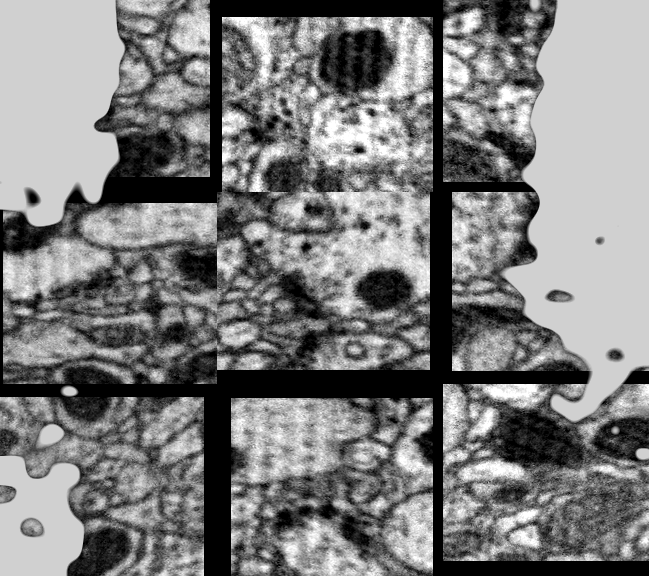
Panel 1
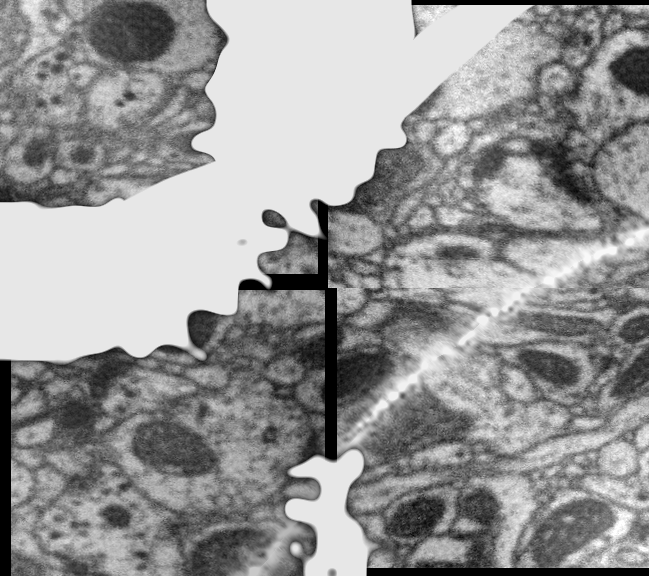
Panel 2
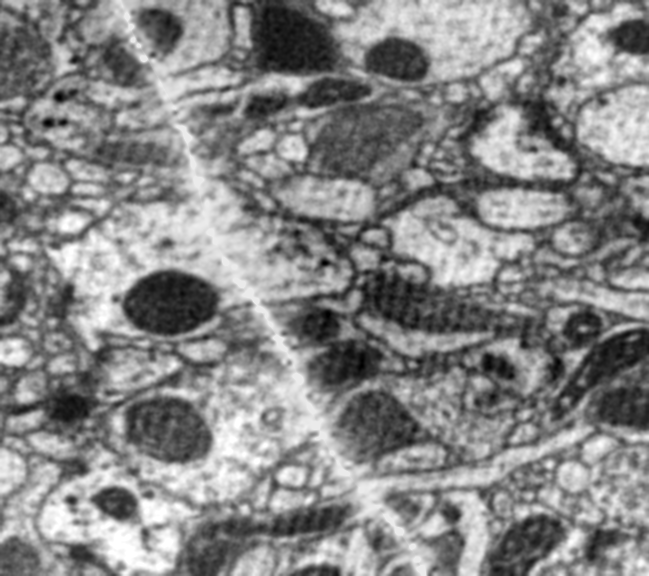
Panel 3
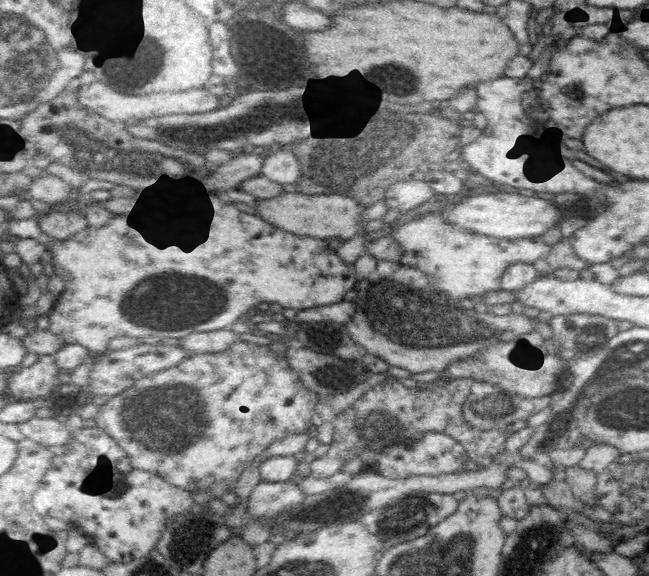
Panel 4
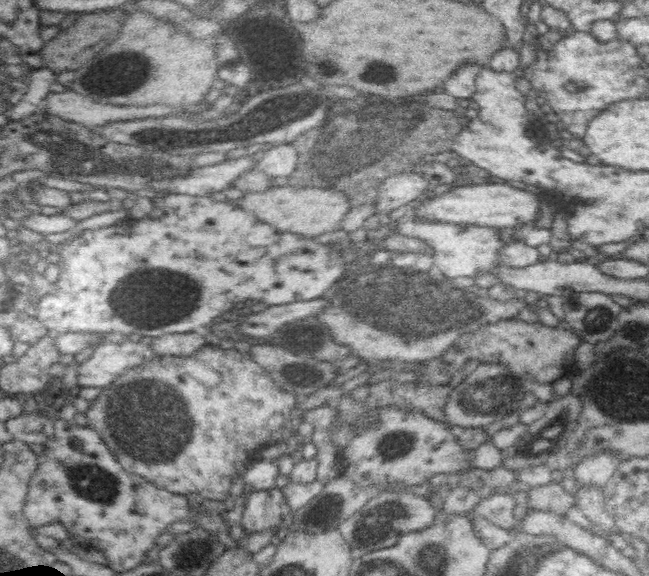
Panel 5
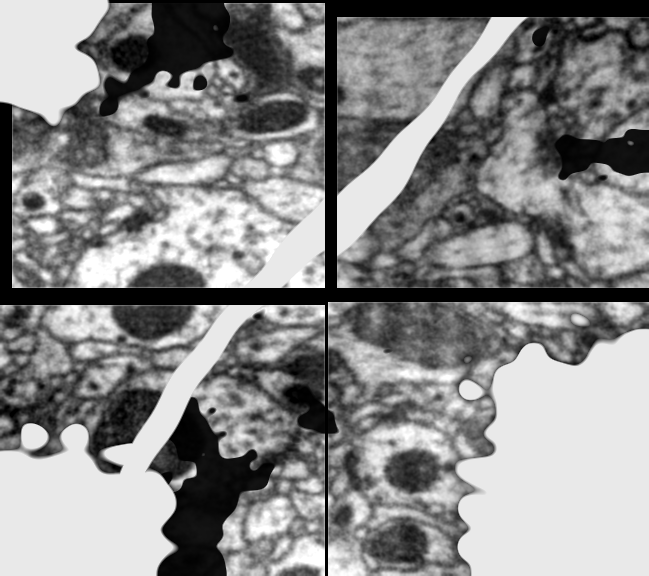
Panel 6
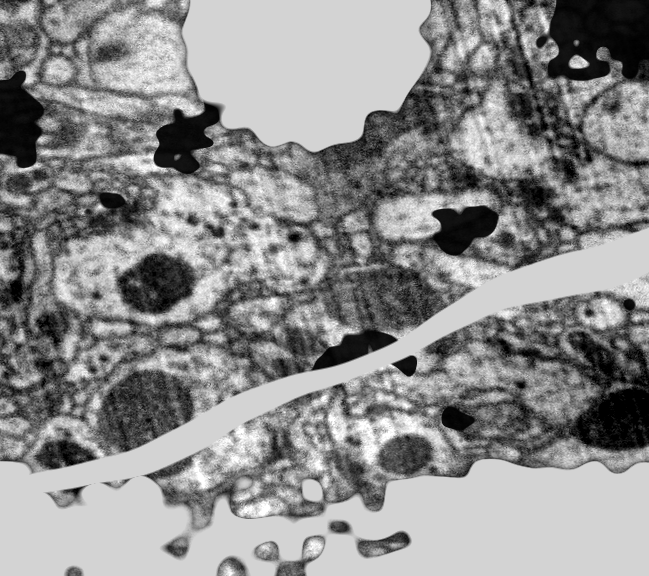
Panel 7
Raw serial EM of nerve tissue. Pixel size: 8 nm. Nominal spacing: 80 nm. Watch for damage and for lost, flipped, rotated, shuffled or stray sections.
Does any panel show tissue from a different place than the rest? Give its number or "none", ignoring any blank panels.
none

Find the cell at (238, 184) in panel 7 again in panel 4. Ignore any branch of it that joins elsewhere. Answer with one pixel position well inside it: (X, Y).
(326, 218)

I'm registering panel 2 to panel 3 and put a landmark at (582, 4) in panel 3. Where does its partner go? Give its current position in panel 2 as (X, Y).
(588, 37)

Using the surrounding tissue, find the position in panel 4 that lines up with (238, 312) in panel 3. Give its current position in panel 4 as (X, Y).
(244, 308)

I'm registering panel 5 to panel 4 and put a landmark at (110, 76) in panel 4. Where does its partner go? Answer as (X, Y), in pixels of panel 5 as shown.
(92, 87)

